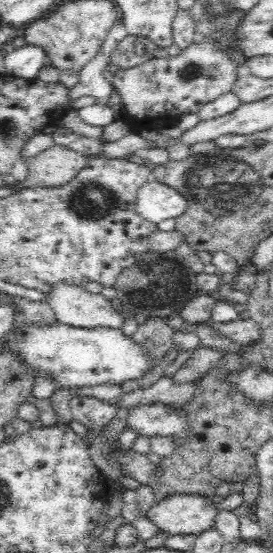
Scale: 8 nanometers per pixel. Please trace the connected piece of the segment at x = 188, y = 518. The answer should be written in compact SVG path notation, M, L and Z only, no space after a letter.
M179 494L159 501L145 516L169 535L199 535L215 528L217 513L215 500Z

